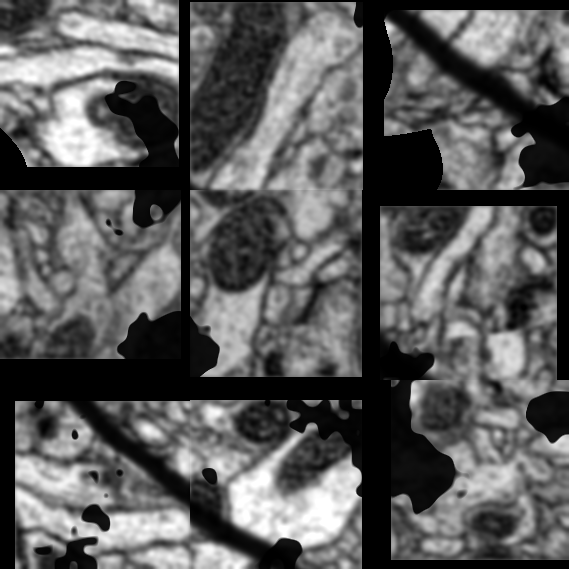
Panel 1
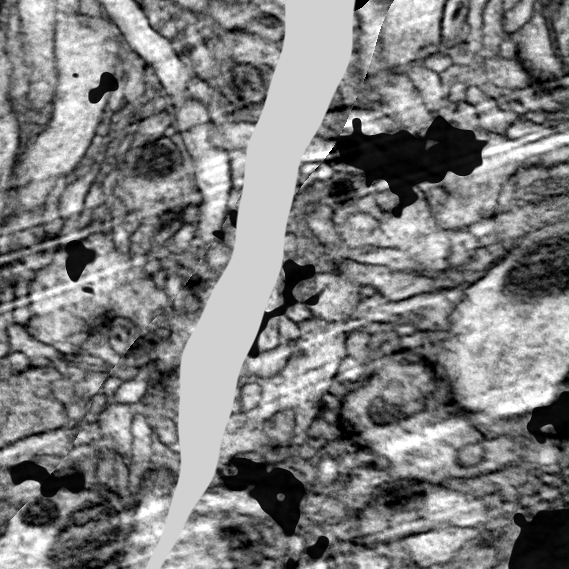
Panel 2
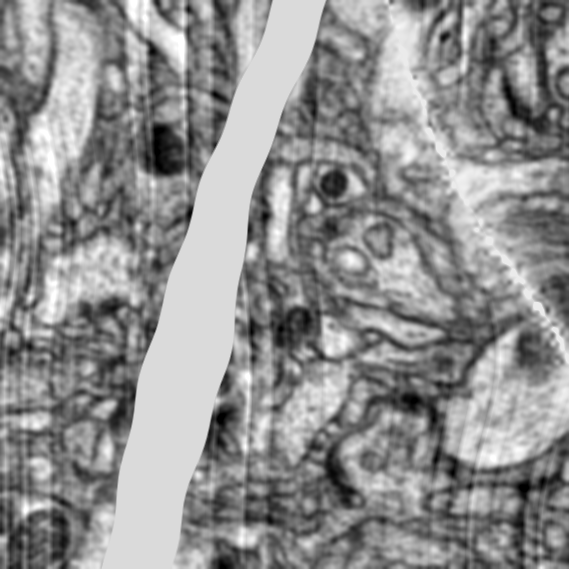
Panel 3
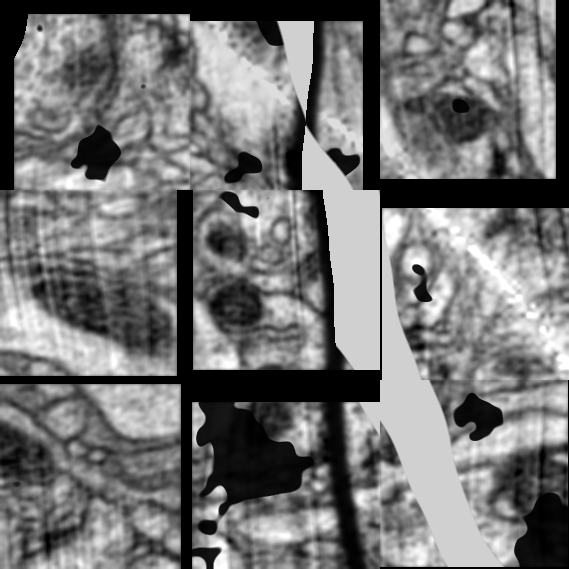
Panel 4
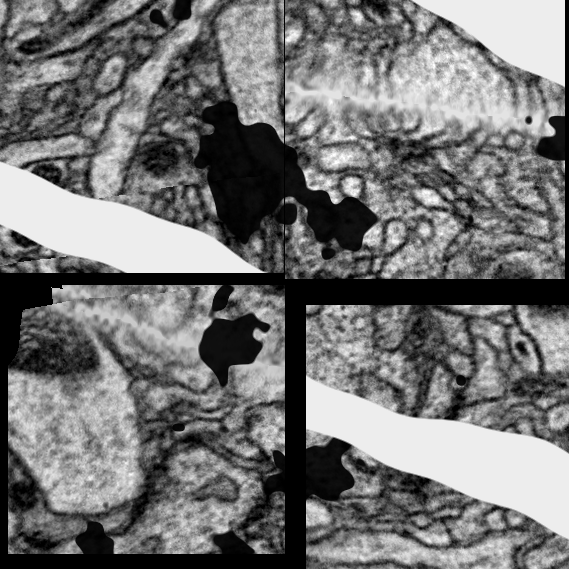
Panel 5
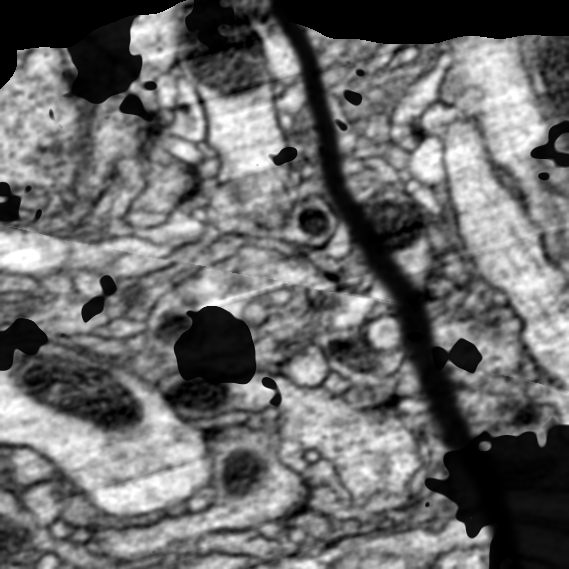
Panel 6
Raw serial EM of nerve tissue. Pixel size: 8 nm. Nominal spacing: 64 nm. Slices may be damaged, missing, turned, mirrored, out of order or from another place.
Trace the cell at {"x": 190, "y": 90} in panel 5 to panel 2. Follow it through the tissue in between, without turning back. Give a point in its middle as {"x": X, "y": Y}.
{"x": 134, "y": 67}

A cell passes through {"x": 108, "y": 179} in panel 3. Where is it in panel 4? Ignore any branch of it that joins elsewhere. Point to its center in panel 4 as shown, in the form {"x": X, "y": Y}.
{"x": 512, "y": 163}

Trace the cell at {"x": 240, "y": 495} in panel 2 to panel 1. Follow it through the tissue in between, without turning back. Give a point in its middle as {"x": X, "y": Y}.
{"x": 176, "y": 564}

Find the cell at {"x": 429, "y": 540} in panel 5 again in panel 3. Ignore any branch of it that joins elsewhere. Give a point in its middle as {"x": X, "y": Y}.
{"x": 493, "y": 155}

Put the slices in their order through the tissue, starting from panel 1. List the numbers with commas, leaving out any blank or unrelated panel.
1, 4, 6, 3, 2, 5

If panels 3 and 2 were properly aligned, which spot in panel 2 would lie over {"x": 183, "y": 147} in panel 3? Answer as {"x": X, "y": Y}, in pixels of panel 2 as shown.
{"x": 168, "y": 155}

